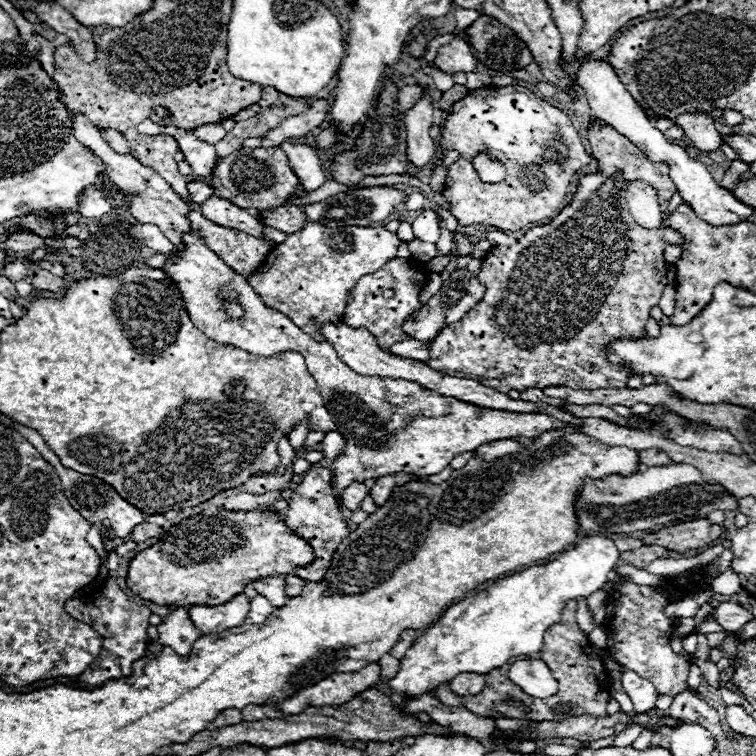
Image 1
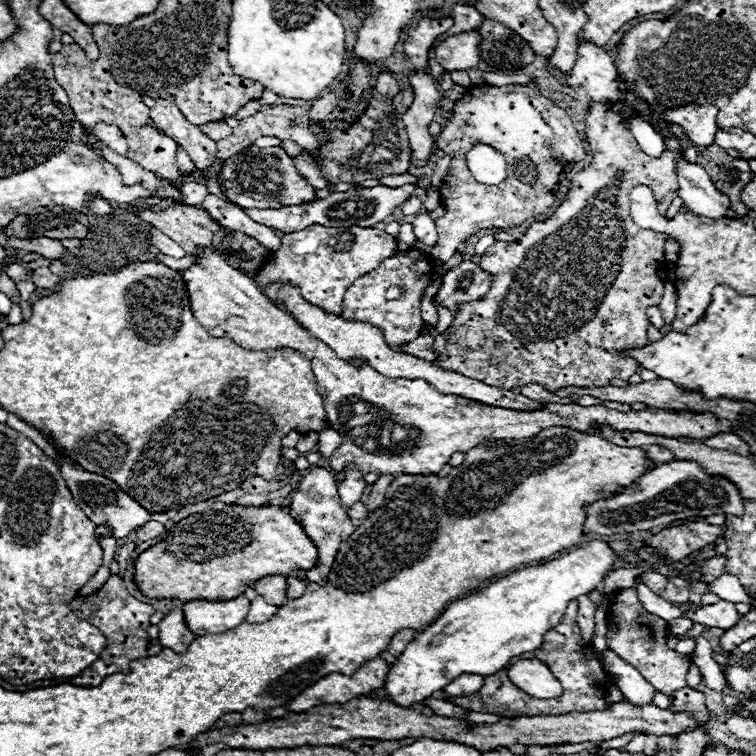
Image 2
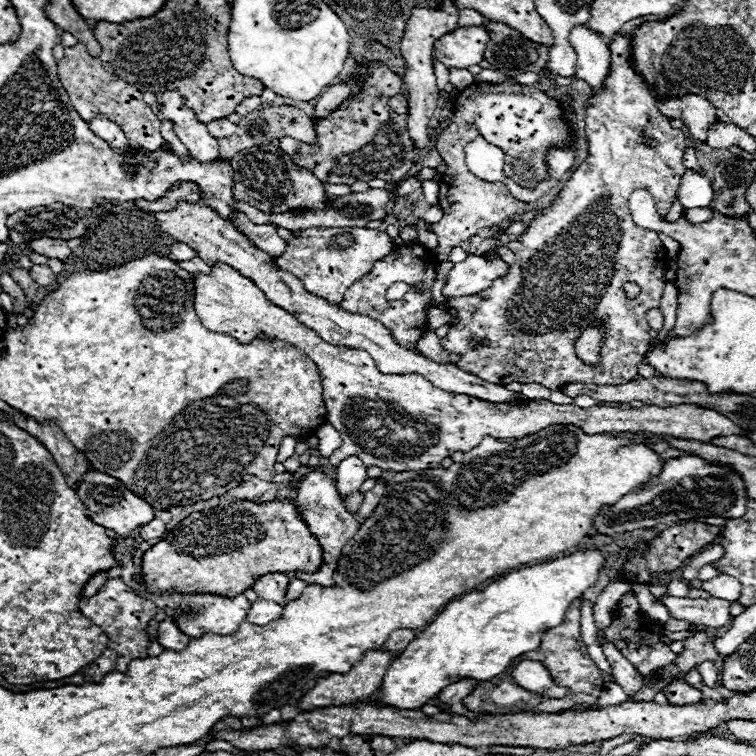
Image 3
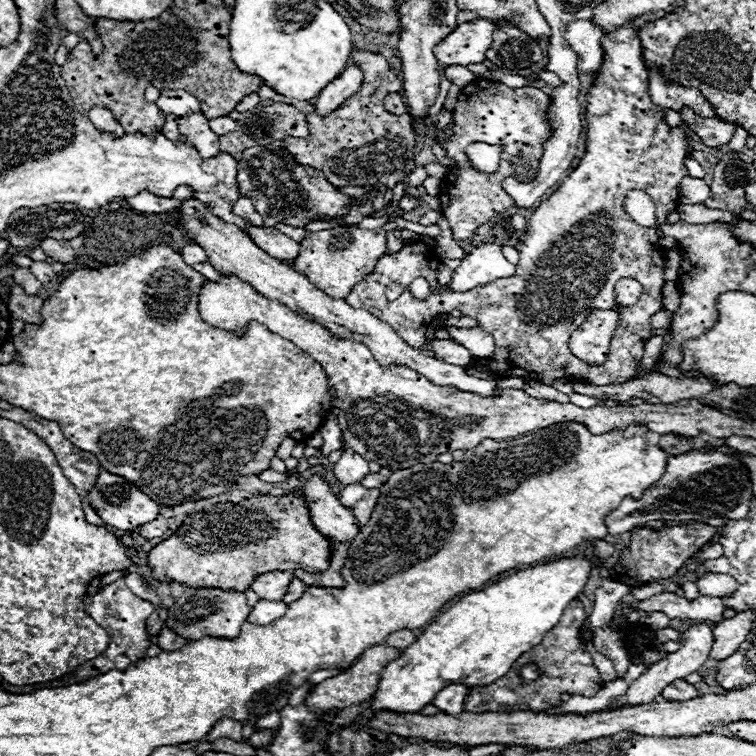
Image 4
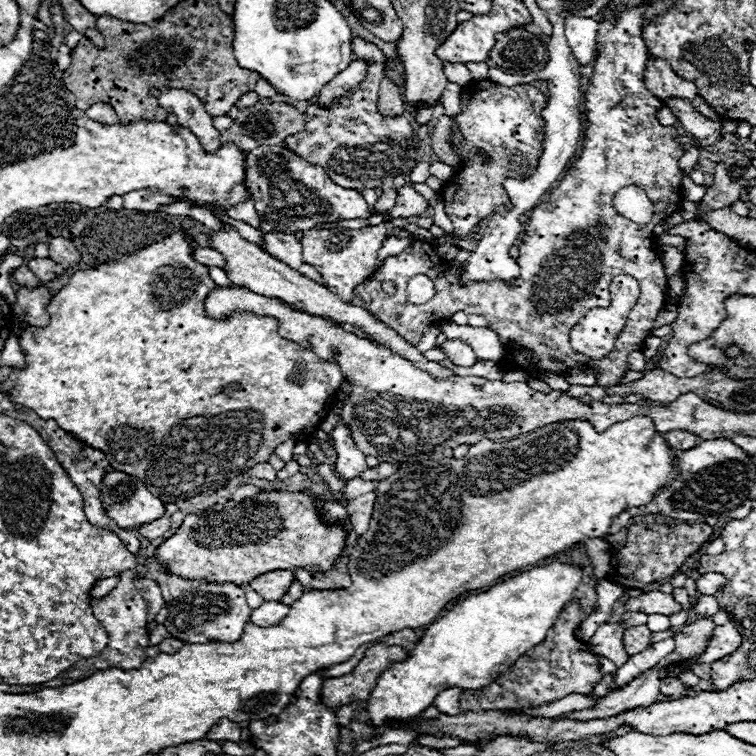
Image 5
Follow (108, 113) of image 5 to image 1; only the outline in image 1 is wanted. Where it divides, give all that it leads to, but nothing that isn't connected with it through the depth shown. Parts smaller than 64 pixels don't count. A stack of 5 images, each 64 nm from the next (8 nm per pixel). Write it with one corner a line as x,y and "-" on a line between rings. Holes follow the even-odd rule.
102,128
100,132
102,132
104,140
112,146
112,150
116,150
118,154
126,154
126,152
128,152
126,138
124,138
120,132
116,132
116,130
108,130
108,128

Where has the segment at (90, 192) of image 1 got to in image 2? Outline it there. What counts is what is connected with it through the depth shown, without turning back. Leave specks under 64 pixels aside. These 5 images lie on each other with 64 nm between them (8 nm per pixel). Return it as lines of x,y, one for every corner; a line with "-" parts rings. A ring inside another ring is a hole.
92,198
90,204
88,204
88,208
90,208
90,214
96,214
96,216
104,216
104,214
112,212
110,202
104,200
104,198

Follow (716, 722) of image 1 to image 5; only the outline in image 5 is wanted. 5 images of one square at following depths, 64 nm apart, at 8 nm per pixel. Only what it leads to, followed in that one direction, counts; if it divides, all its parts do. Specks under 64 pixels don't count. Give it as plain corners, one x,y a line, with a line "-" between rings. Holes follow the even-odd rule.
664,678
664,682
660,682
660,690
662,690
664,696
672,696
672,698
694,696
696,694
694,690
686,690
678,678

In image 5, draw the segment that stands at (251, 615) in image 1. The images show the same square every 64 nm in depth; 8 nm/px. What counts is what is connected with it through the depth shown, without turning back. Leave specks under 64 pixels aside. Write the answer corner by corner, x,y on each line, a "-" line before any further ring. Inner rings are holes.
264,602
256,610
252,610
250,622
256,624
256,626
280,624
286,618
288,612
290,612
290,606
286,606
286,604
280,604
280,602

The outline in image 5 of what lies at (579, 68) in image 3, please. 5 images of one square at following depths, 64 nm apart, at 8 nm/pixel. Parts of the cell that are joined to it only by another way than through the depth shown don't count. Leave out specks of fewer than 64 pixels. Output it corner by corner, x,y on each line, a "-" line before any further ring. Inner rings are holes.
566,18
566,40
582,66
590,64
596,56
596,30
598,22
594,18

